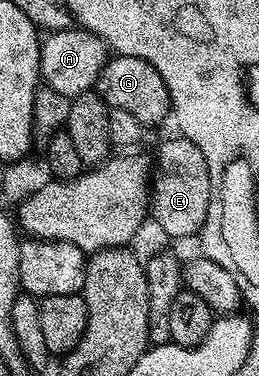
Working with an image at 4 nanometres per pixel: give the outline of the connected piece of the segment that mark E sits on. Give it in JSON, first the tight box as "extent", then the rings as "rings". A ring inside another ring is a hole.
{"extent":[150,135,214,237],"rings":[[[175,135],[160,145],[160,174],[155,174],[150,185],[150,217],[168,237],[192,237],[204,225],[208,217],[208,208],[214,205],[214,177],[208,172],[208,164],[202,151],[190,139]]]}

